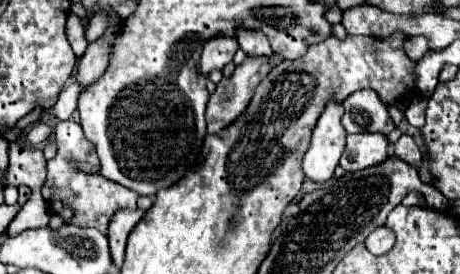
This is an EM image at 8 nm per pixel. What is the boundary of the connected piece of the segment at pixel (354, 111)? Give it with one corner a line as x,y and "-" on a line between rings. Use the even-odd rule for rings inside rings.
359,90
343,102
345,114
341,118
347,134
359,132
379,132
389,134
395,124
387,112
387,106
379,100
373,90

